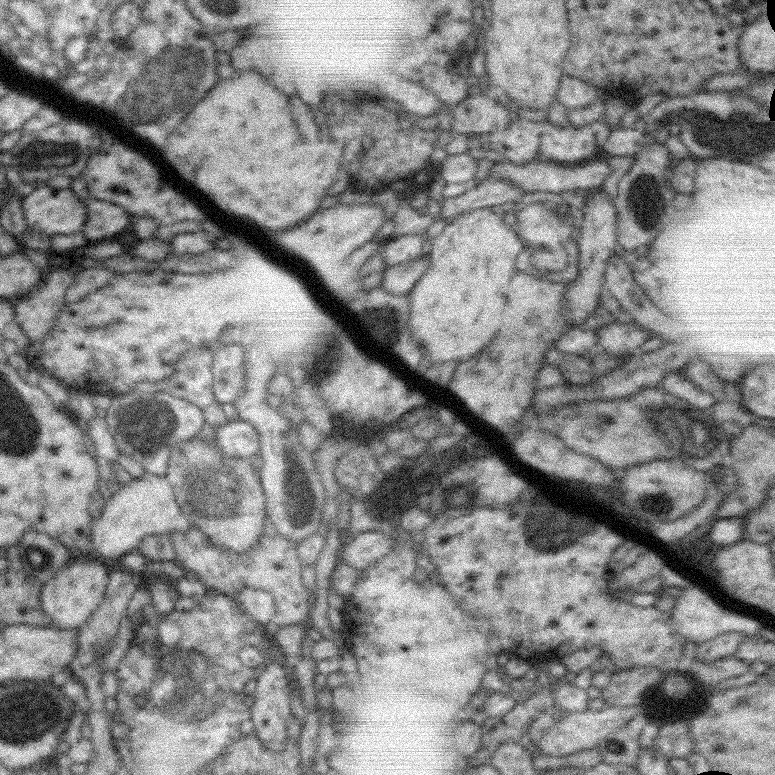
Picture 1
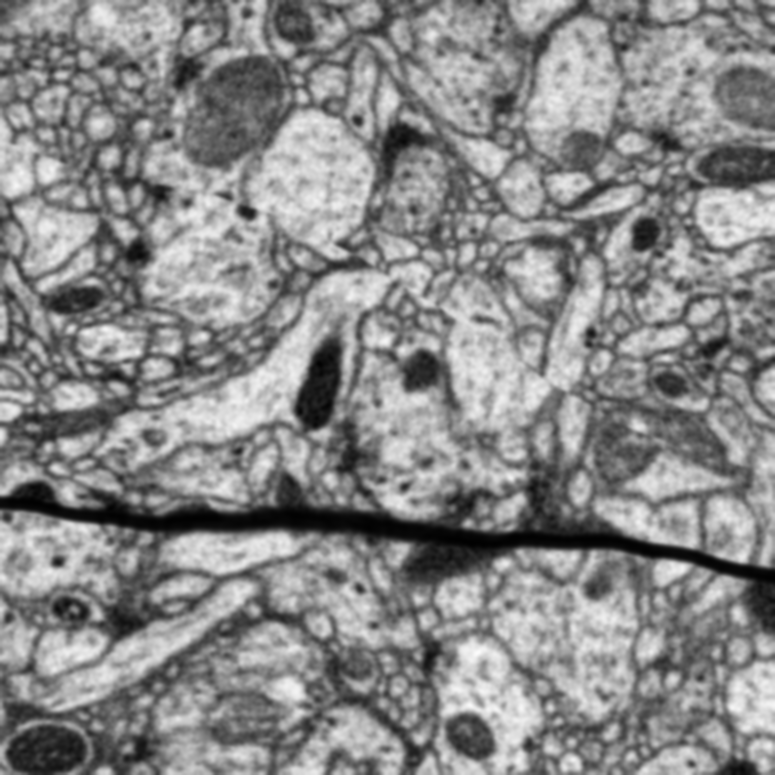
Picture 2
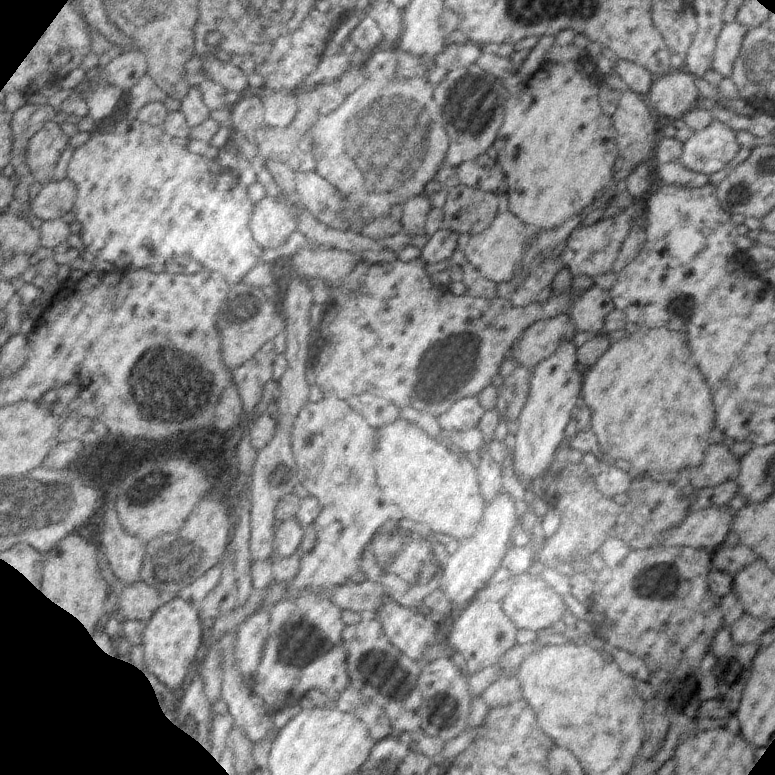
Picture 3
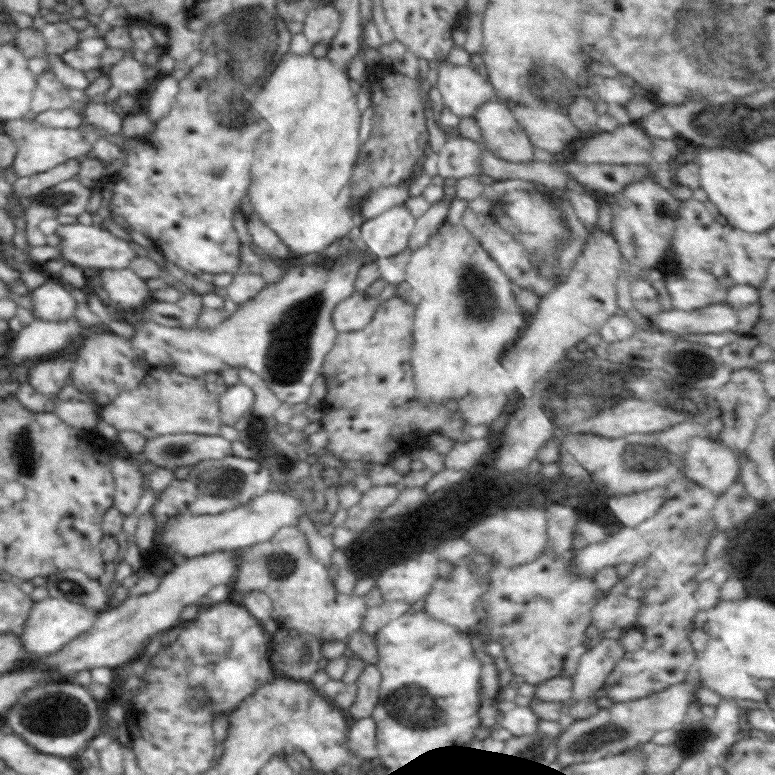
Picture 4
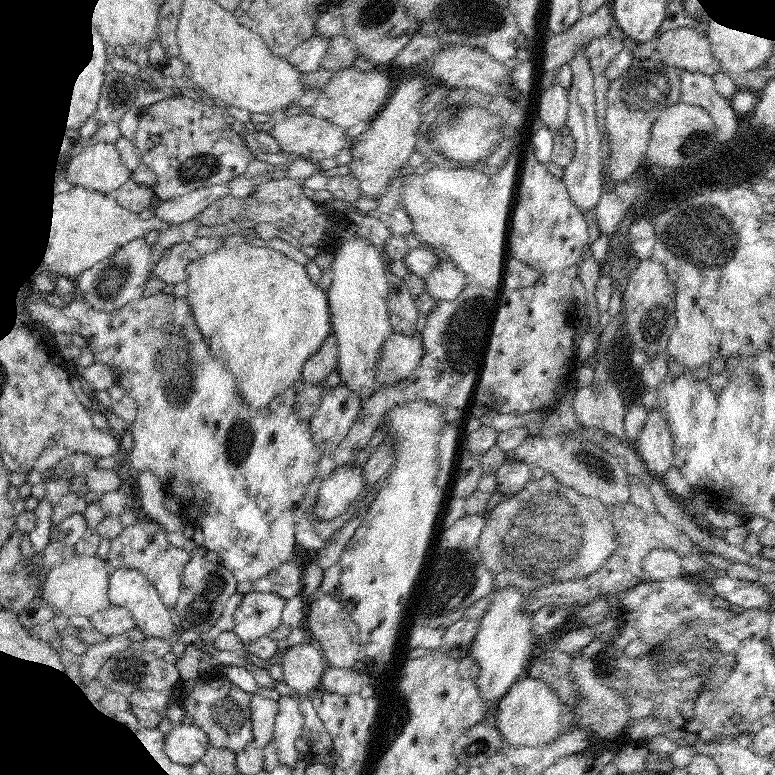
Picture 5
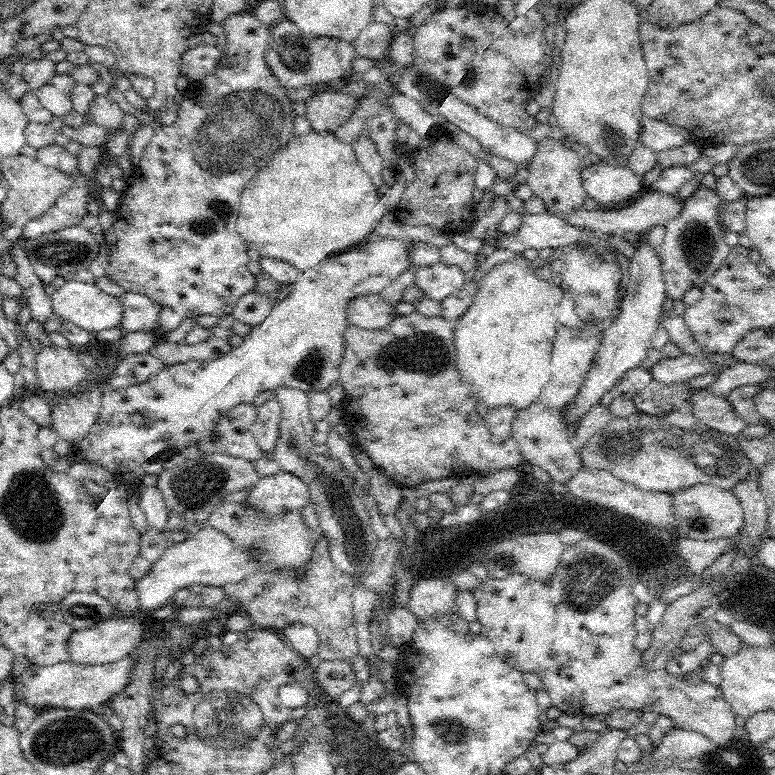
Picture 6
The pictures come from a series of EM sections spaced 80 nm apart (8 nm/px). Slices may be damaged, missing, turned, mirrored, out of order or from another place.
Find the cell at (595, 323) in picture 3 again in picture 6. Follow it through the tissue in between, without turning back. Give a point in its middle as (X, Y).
(255, 308)

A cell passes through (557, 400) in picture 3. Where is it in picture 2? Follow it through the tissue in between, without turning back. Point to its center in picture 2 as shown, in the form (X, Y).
(312, 369)

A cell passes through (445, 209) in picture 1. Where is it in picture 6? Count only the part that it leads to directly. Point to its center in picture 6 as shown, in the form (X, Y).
(546, 231)

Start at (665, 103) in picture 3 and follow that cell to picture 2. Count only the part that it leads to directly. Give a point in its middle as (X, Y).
(72, 396)

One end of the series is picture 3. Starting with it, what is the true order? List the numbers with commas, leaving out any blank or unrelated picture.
3, 5, 1, 6, 2, 4

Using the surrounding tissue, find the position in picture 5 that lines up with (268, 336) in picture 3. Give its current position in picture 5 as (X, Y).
(621, 308)

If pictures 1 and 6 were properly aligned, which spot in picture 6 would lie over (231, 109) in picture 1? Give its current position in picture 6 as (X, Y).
(304, 160)

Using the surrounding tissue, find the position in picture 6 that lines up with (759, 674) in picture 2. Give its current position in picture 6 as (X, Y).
(760, 665)

